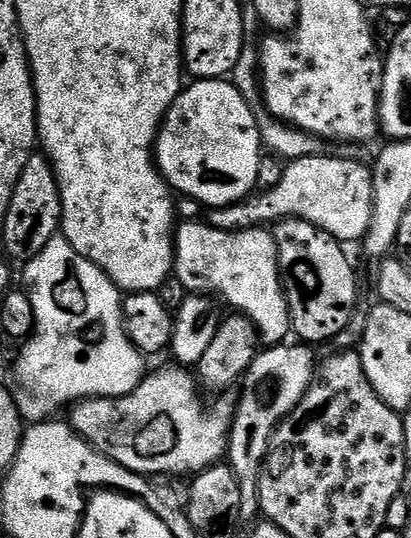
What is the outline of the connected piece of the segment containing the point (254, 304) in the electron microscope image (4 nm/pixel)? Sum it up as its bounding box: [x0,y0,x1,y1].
[173,222,291,346]

